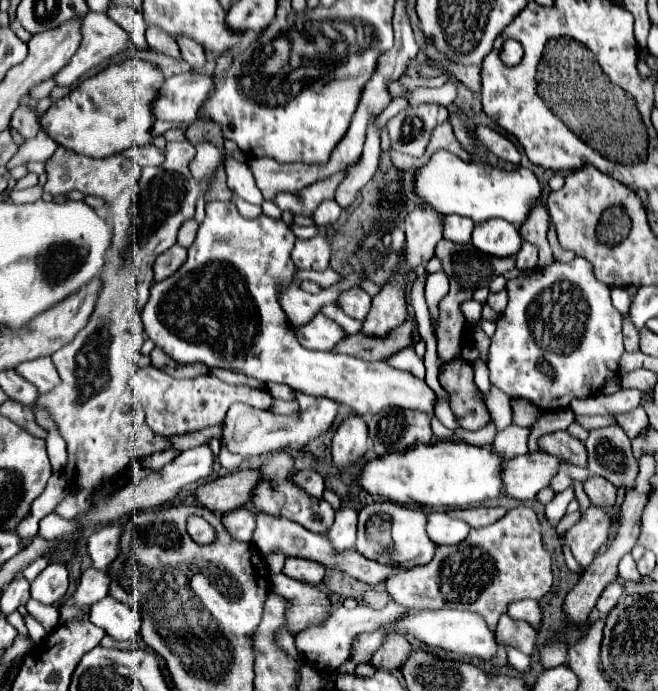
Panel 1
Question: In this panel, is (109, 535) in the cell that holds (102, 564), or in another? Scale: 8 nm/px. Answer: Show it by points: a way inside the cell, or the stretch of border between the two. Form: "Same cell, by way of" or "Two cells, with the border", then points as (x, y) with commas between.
Same cell, by way of (100, 546)

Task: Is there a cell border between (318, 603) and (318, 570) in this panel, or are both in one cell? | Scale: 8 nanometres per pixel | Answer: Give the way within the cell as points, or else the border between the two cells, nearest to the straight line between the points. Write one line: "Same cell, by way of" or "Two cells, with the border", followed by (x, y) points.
Two cells, with the border (282, 573), (286, 574), (287, 576), (290, 576), (291, 578), (300, 580), (301, 582), (306, 582), (307, 584), (316, 587), (321, 586)

